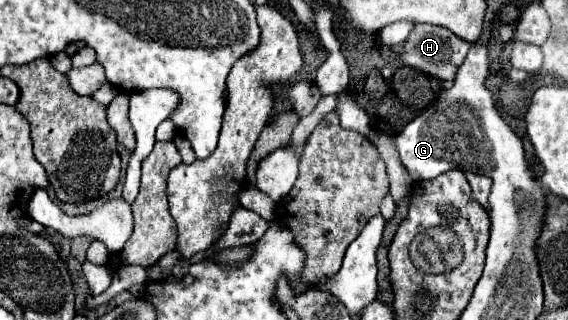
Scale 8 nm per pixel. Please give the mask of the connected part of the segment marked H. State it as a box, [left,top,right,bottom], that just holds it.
[401,24,469,80]

